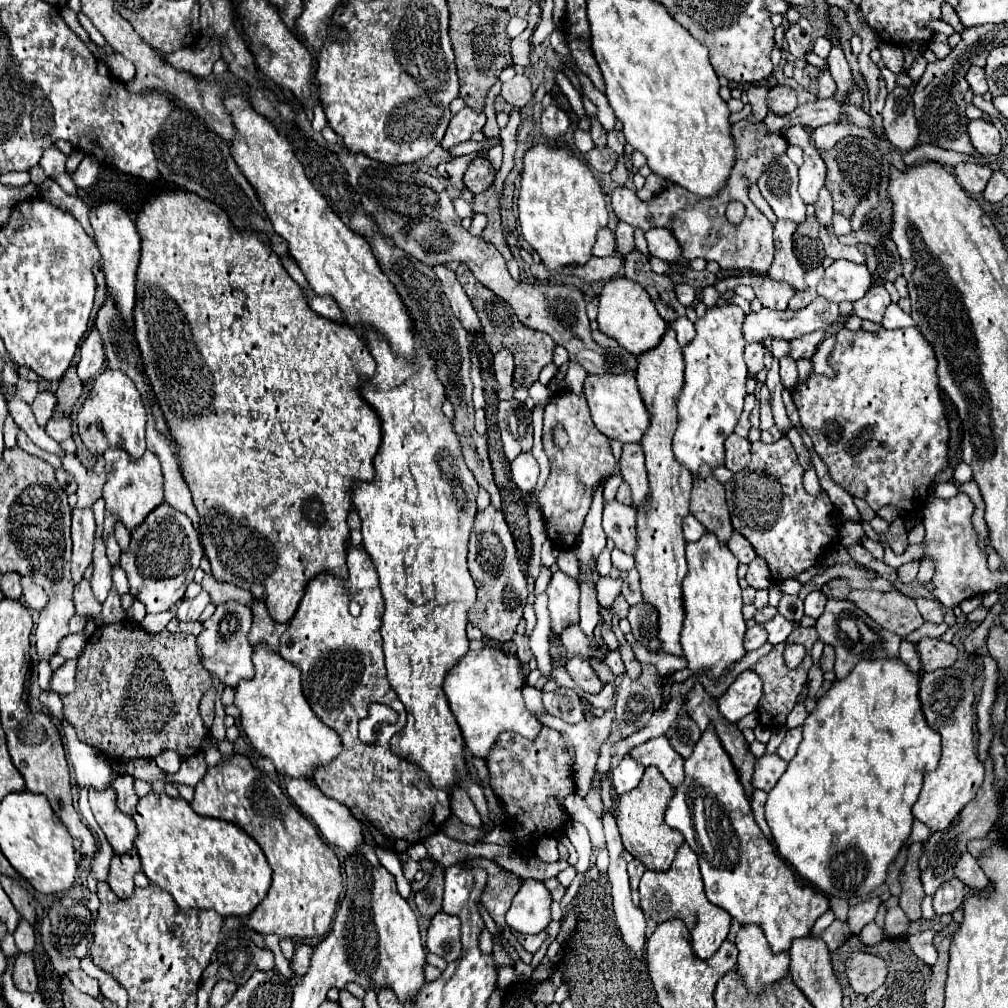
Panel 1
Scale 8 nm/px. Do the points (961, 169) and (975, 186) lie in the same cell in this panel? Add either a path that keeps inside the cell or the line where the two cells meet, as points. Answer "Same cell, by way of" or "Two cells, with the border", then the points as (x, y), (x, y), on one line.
Same cell, by way of (966, 179)

